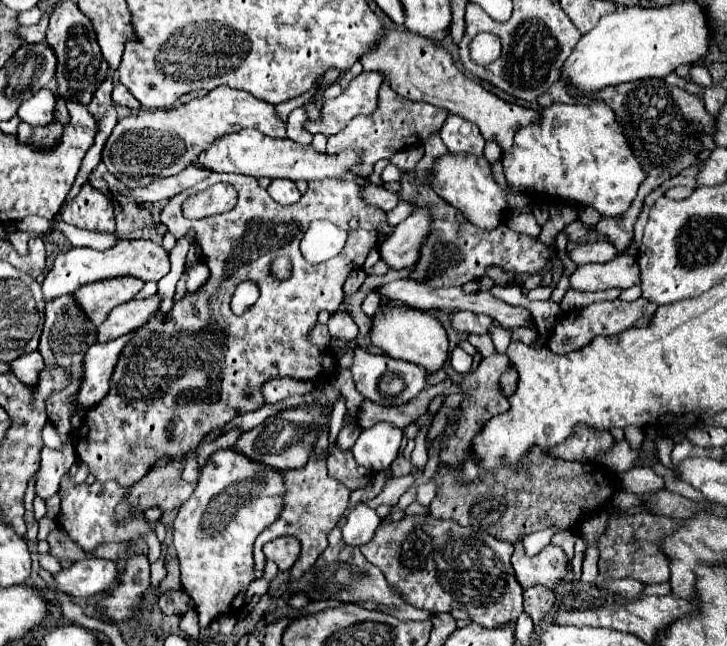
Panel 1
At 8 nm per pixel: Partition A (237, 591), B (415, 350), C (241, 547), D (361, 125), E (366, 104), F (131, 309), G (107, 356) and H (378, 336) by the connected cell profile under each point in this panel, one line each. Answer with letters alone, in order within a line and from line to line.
A C
B H
D
E
F
G

